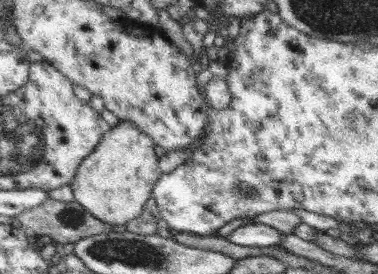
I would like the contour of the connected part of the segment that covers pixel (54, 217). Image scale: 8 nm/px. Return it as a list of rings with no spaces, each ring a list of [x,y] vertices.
[[[47,198],[41,205],[34,208],[25,210],[22,214],[17,215],[17,221],[21,223],[22,228],[29,228],[36,233],[36,240],[41,236],[50,237],[53,243],[75,243],[83,238],[88,238],[100,233],[113,232],[113,226],[99,221],[96,217],[93,217],[91,213],[84,211],[83,207],[76,201],[71,203],[65,203],[63,201],[57,201],[55,199]]]

